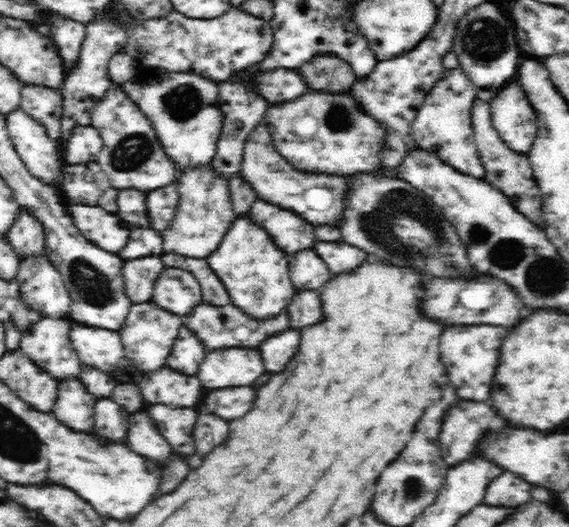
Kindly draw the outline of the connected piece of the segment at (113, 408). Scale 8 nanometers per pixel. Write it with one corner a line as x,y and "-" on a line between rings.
109,398
96,402
95,406
95,432
105,439
125,442
127,436
127,420
129,412
125,412
119,404

